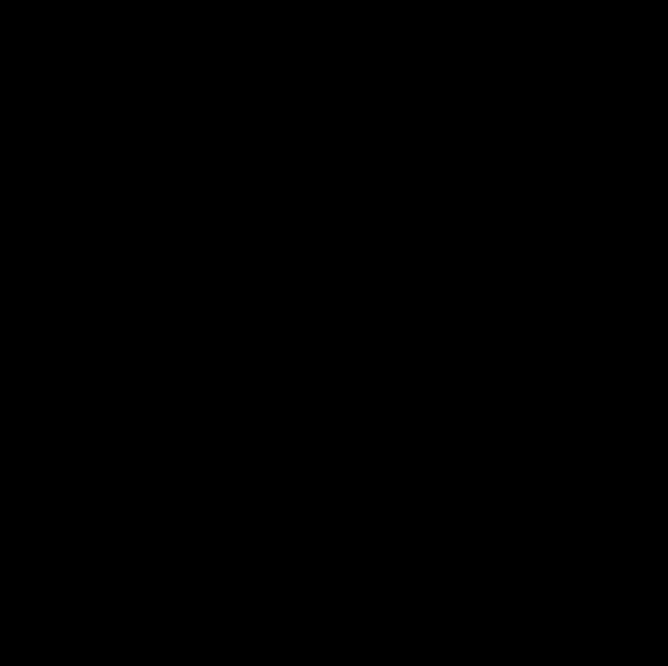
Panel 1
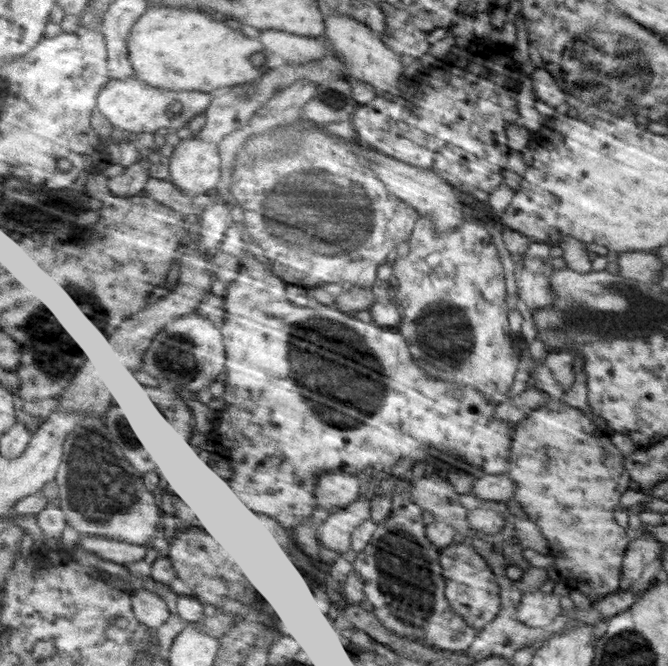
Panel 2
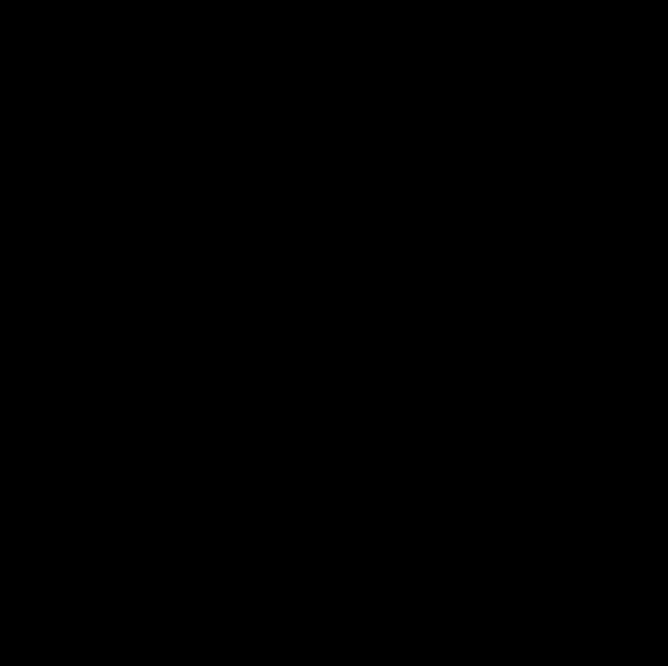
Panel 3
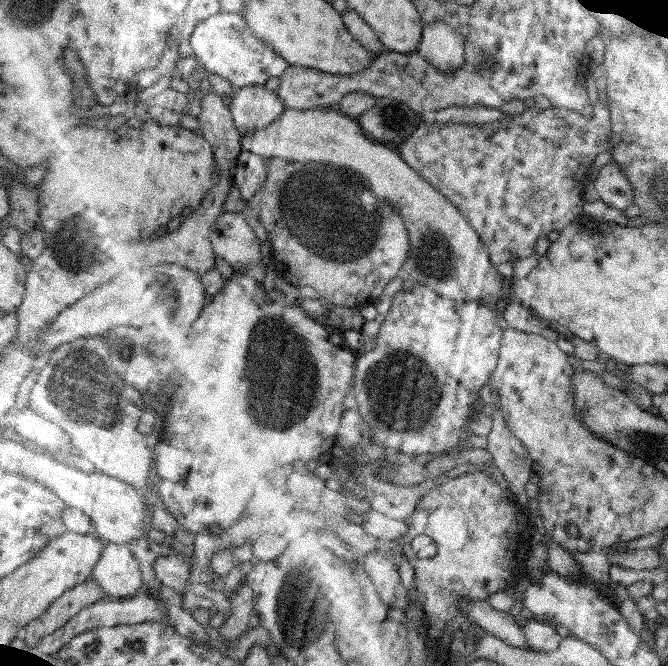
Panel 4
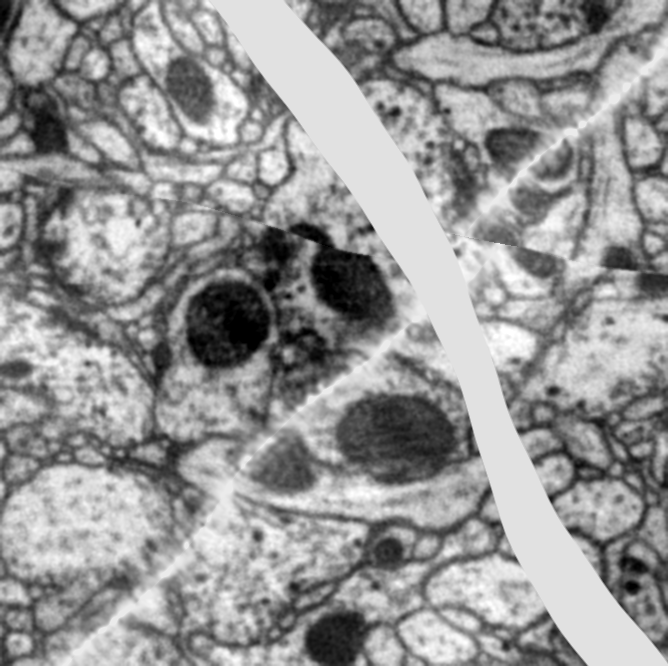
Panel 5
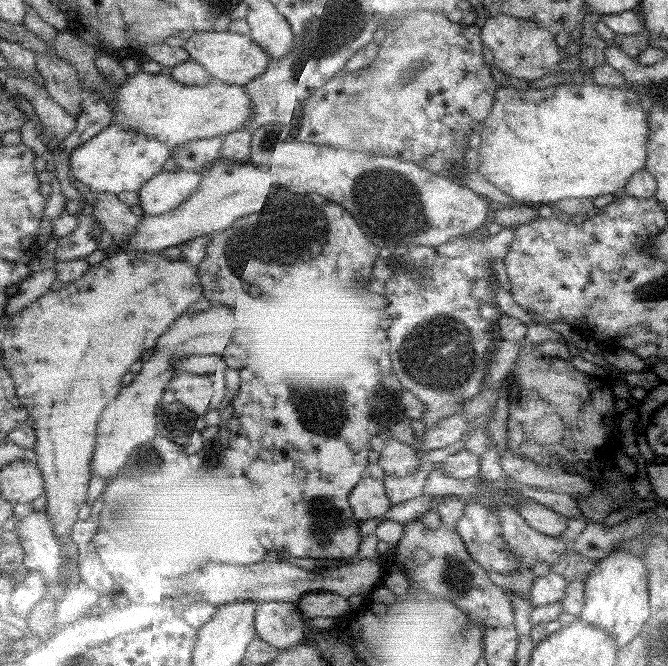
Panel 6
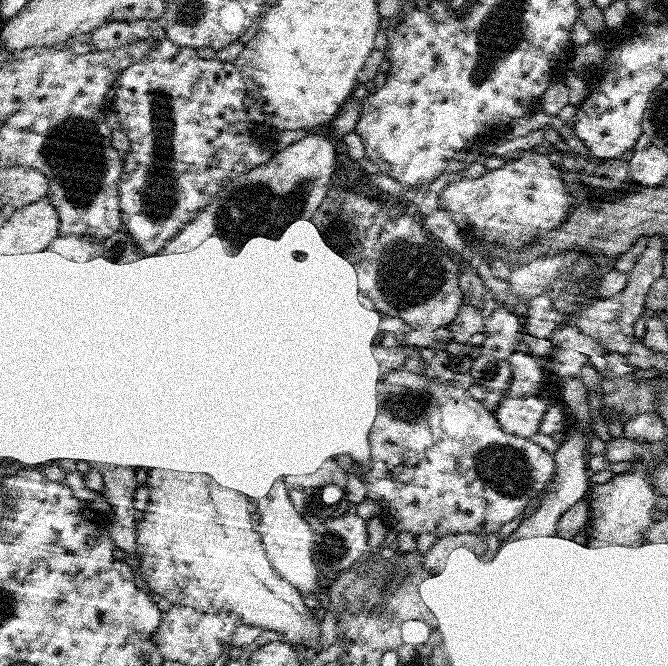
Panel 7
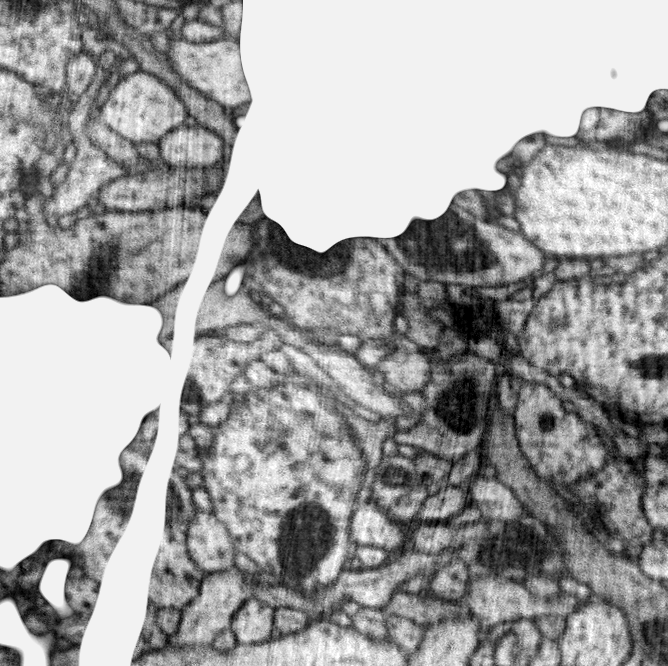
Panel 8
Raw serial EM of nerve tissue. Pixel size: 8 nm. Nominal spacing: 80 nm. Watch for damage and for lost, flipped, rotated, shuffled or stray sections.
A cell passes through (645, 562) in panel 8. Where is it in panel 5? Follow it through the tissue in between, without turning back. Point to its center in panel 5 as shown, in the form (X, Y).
(4, 178)

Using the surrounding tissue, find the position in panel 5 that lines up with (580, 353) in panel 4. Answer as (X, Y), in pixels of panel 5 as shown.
(94, 450)

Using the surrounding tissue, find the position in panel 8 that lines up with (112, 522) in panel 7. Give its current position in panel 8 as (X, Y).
(34, 201)

